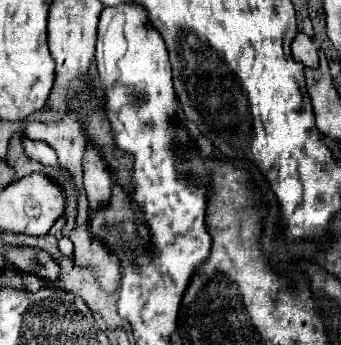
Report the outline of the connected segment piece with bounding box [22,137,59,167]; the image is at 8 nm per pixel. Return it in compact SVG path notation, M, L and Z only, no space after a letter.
M27 137L22 138L22 146L29 157L43 164L58 167L58 157L55 150L43 140L31 140Z

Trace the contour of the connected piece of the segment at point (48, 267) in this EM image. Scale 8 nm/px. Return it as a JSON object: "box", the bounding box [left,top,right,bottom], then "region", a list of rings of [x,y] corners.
{"box":[4,248,60,278],"region":[[[8,248],[4,250],[8,262],[16,264],[16,268],[28,272],[28,274],[36,274],[40,278],[58,278],[60,276],[60,268],[58,264],[42,250],[34,250],[34,248]]]}

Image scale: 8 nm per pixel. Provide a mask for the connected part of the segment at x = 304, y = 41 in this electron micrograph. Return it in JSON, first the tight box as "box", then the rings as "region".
{"box":[292,34,318,68],"region":[[[298,34],[296,40],[292,42],[292,54],[296,60],[300,60],[304,66],[308,68],[318,68],[318,52],[316,46],[312,44],[312,40],[306,34]]]}

